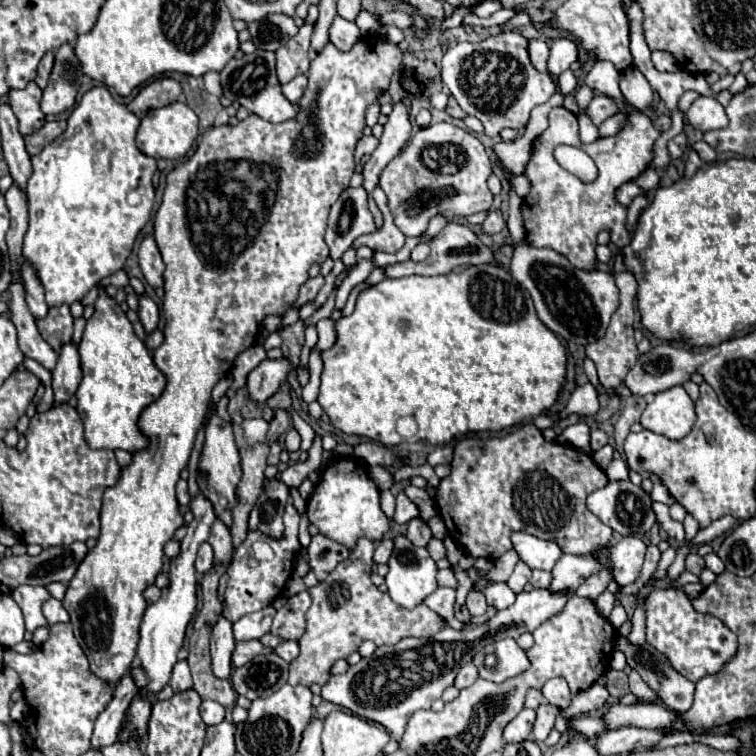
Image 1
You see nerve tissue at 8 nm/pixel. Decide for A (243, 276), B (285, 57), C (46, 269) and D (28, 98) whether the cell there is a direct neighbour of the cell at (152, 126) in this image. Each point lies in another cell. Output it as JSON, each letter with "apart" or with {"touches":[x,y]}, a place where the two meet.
{"A":{"touches":[192,148]},"B":"apart","C":{"touches":[138,148]},"D":"apart"}

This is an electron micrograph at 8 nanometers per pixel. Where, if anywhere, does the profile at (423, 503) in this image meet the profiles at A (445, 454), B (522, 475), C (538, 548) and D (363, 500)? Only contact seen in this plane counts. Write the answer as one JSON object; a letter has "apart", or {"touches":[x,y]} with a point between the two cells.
{"A":"apart","B":{"touches":[436,505]},"C":"apart","D":"apart"}

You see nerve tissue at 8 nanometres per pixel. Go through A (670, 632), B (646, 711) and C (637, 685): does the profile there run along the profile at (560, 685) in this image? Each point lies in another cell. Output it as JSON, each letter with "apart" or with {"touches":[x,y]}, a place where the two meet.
{"A":"apart","B":"apart","C":"apart"}

